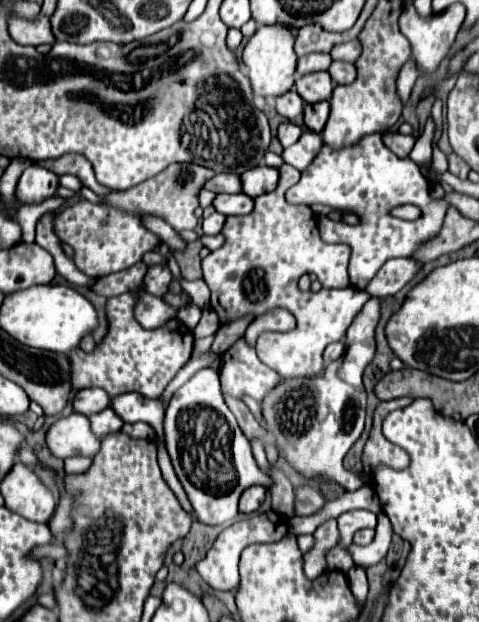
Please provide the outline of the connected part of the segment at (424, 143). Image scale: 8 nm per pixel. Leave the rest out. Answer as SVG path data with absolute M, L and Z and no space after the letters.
M429 117L427 119L427 123L425 123L423 129L423 135L418 137L415 143L415 147L413 147L413 151L411 151L411 159L417 163L417 165L425 165L427 167L427 177L429 179L433 179L433 169L432 169L432 143L433 143L433 135L435 135L435 121Z

